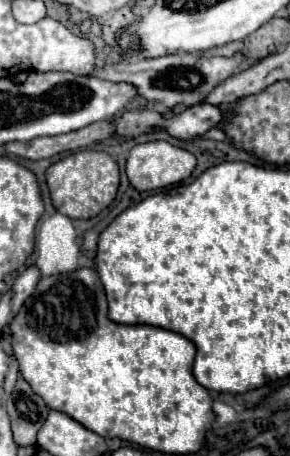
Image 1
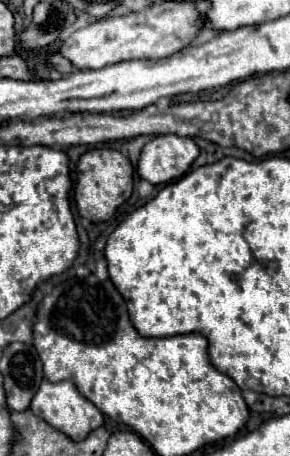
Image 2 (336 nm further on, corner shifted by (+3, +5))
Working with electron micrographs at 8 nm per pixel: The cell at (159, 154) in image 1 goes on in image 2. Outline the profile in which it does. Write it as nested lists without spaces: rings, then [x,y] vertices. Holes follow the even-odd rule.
[[[158,135],[140,153],[138,175],[152,185],[168,183],[186,175],[200,149],[190,137]]]

